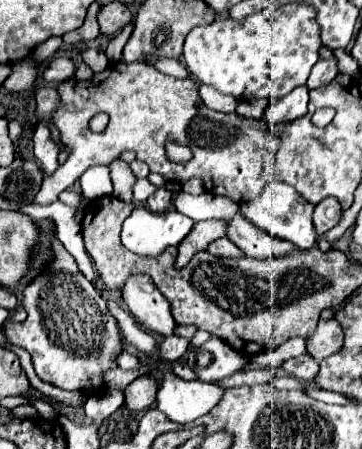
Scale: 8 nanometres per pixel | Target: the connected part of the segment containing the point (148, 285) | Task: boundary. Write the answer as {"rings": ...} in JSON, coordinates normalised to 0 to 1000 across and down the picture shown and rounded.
{"rings":[[[373,610],[345,628],[340,668],[406,735],[450,748],[478,744],[483,713],[472,704],[472,682],[406,610]]]}

